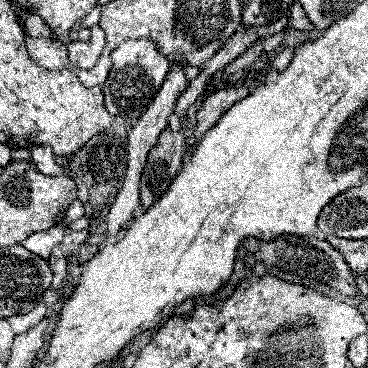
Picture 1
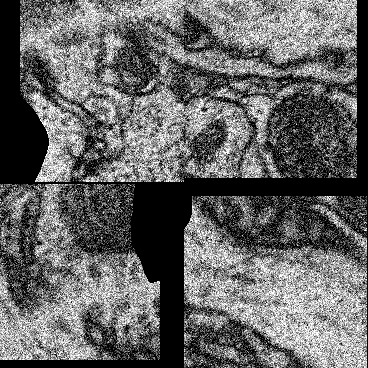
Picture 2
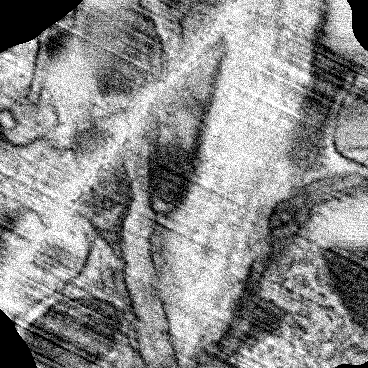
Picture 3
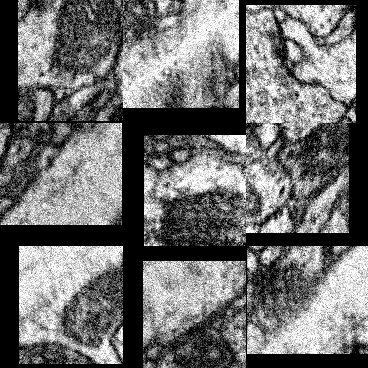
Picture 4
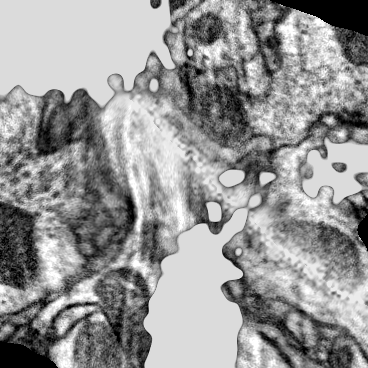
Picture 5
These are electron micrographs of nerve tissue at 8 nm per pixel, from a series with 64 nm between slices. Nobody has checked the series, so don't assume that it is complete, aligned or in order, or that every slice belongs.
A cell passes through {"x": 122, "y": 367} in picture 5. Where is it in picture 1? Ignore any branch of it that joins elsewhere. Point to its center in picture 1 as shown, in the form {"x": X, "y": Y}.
{"x": 362, "y": 212}

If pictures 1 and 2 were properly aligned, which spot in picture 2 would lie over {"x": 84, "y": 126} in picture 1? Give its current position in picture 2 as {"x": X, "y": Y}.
{"x": 168, "y": 106}

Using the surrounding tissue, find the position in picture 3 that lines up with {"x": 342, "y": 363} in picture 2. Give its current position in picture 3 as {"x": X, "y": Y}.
{"x": 211, "y": 169}

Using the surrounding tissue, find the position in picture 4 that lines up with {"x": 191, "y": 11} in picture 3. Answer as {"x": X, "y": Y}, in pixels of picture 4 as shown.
{"x": 22, "y": 140}

